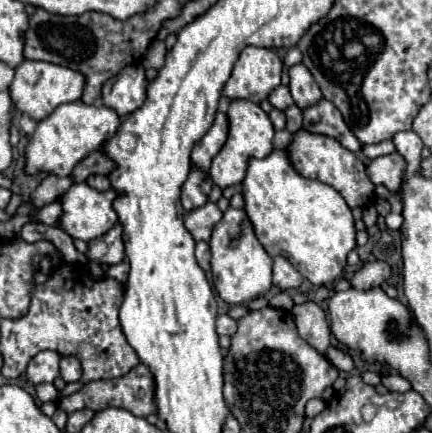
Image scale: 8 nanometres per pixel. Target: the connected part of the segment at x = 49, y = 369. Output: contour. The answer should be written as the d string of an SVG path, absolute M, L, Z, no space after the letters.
M45 350L39 352L37 356L31 358L27 366L27 380L31 384L41 384L41 382L53 382L59 376L59 360L61 356L57 352Z

